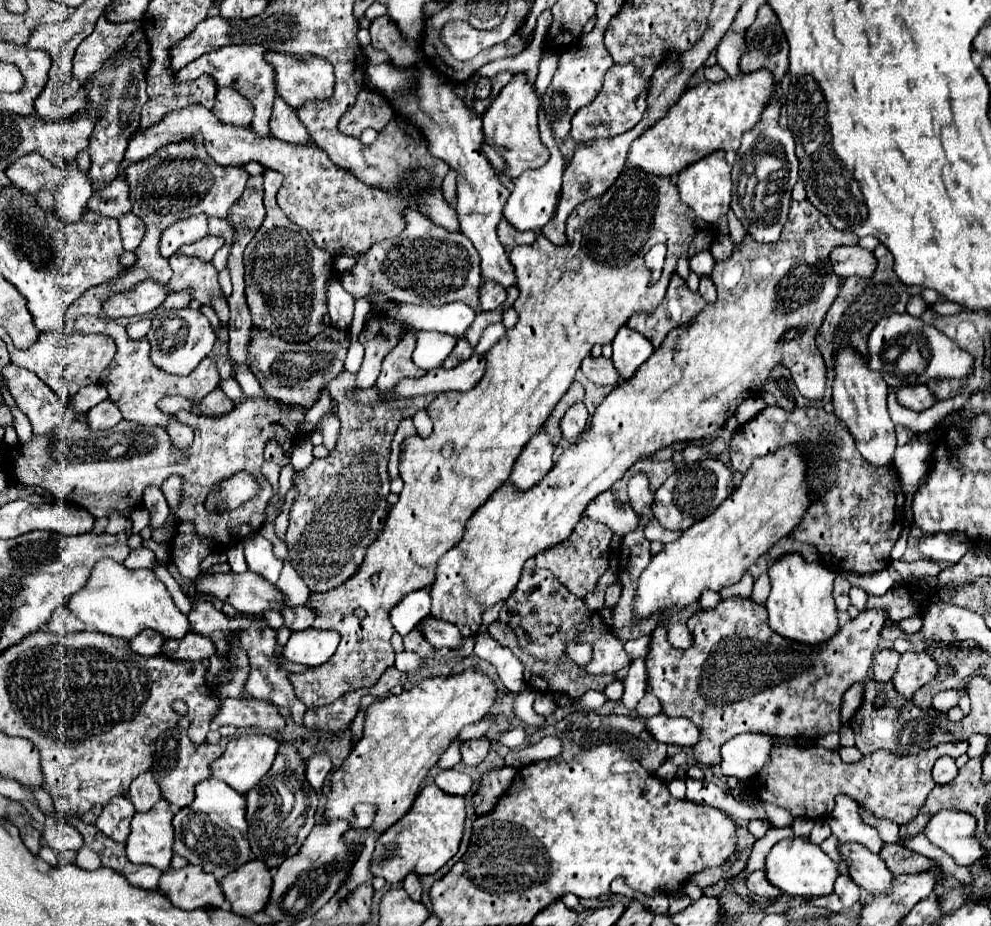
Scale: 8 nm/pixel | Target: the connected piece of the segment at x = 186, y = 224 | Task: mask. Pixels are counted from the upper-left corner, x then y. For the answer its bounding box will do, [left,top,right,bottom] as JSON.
[159,215,209,257]

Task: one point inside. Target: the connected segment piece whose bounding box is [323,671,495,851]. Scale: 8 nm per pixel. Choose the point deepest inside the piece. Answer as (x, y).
(404, 736)

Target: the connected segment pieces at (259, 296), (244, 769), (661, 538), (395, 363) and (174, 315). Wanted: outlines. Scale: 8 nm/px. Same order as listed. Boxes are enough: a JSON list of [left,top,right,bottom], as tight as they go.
[[245,171,333,343],[211,733,279,793],[645,519,681,543],[377,331,426,391],[147,307,217,375]]

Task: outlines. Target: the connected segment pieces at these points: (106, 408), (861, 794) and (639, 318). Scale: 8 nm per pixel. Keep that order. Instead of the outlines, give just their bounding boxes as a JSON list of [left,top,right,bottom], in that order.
[[87,399,121,431],[755,741,967,827],[627,273,699,349]]

